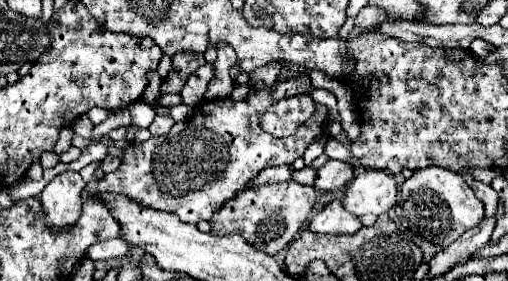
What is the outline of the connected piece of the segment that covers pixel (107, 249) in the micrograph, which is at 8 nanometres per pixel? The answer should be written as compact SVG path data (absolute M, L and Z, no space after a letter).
M110 239L110 241L94 243L86 255L92 261L106 261L106 259L116 259L116 257L130 255L132 247L134 245L130 245L130 243L122 243L122 239Z

